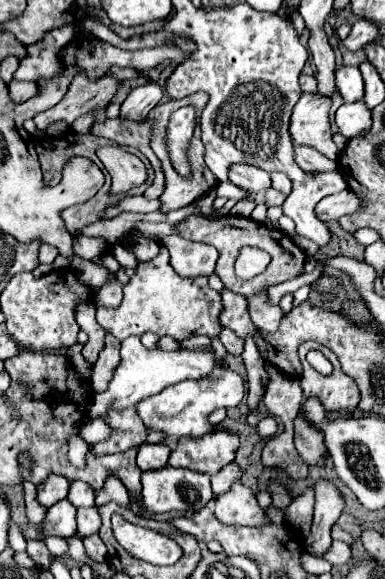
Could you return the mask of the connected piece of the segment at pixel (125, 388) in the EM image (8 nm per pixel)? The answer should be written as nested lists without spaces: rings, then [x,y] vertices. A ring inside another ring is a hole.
[[[129,336],[121,342],[121,364],[117,366],[107,390],[93,392],[89,396],[89,408],[87,408],[89,416],[105,418],[109,410],[121,410],[121,408],[137,406],[139,400],[161,392],[169,384],[189,380],[189,378],[197,380],[197,378],[209,376],[213,372],[213,368],[217,368],[217,366],[219,366],[219,362],[217,362],[211,348],[197,348],[197,350],[179,348],[173,352],[149,350],[141,344],[139,336]]]

